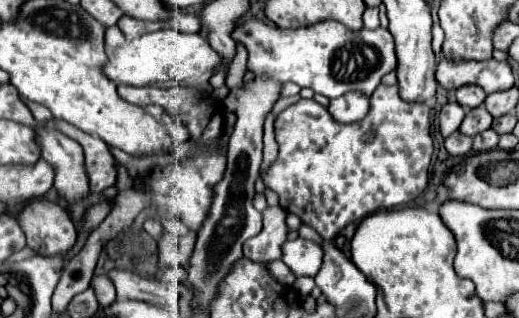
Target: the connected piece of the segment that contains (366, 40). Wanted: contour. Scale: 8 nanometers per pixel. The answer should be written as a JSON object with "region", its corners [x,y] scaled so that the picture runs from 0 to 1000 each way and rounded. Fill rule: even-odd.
{"region":[[[472,60],[445,104],[453,135],[468,135],[480,186],[476,217],[487,236],[518,236],[538,261],[568,261],[595,274],[634,311],[657,305],[669,286],[703,286],[707,299],[730,267],[734,242],[765,211],[761,135],[750,91],[672,97],[657,72],[626,66],[603,85],[549,97],[499,60]]]}

